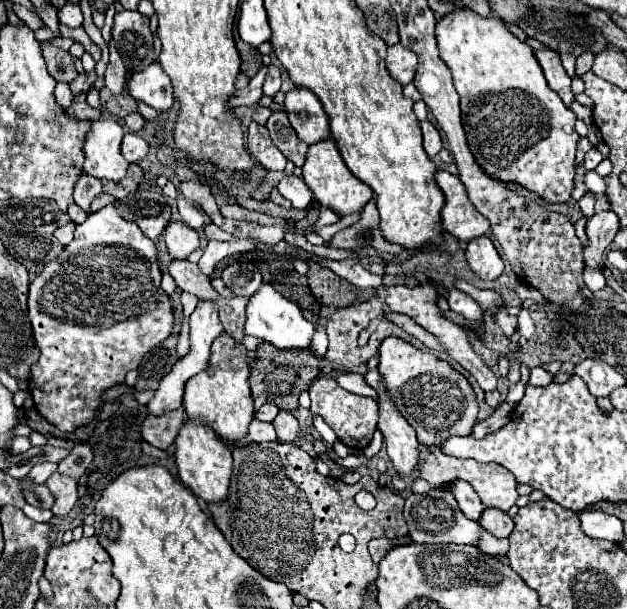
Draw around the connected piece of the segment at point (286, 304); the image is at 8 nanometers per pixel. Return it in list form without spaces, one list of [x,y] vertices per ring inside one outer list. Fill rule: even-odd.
[[[262,284],[260,292],[250,298],[246,314],[248,314],[248,318],[246,318],[244,334],[256,336],[260,342],[272,344],[278,350],[304,350],[304,348],[308,348],[312,344],[312,338],[314,338],[314,332],[316,332],[314,324],[308,322],[302,316],[300,308],[294,302],[286,300],[270,284]]]

